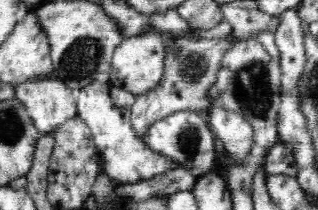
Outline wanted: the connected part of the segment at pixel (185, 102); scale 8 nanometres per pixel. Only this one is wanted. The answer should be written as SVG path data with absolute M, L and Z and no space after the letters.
M179 37L179 40L181 40L181 50L168 61L161 84L153 91L135 96L135 104L131 107L132 129L144 146L147 145L147 136L151 128L166 116L185 109L197 109L201 115L207 117L207 110L211 106L207 92L216 82L218 62L223 54L226 39L206 40Z

